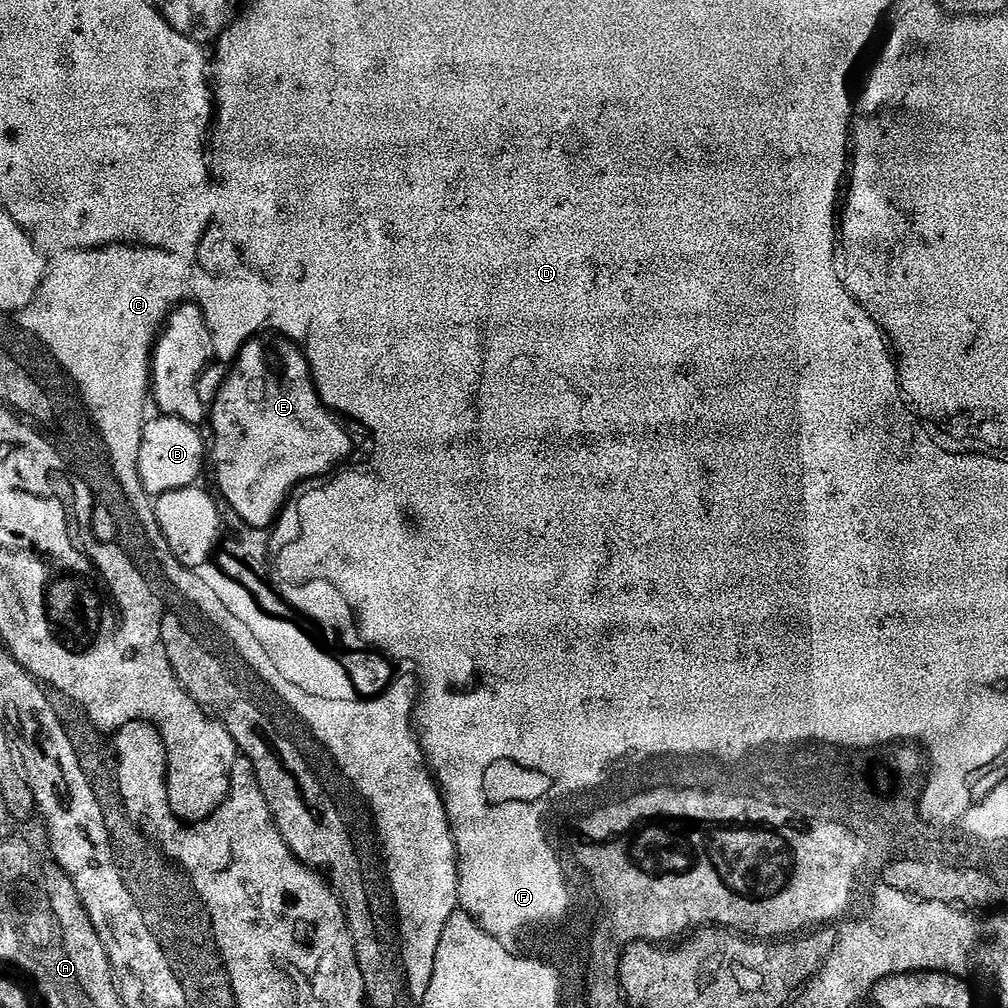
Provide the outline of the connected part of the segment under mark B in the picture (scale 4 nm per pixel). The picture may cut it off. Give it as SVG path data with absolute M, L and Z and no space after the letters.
M151 402L144 404L135 424L138 426L137 470L142 490L150 498L158 498L162 493L191 487L205 461L204 444L211 443L211 440L207 436L198 436L194 425L187 423L179 413L156 407Z

